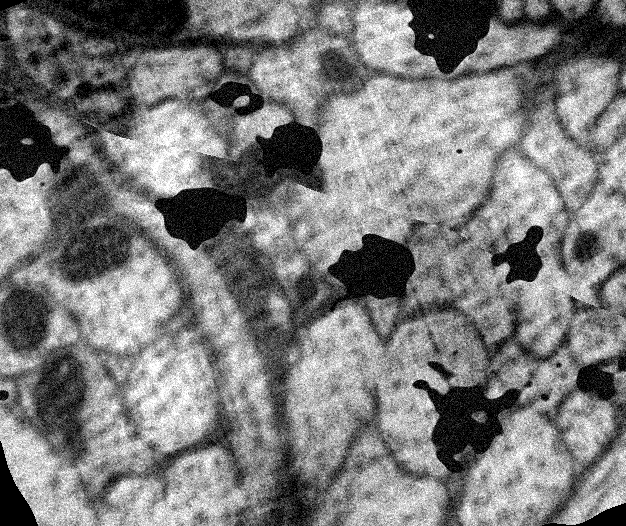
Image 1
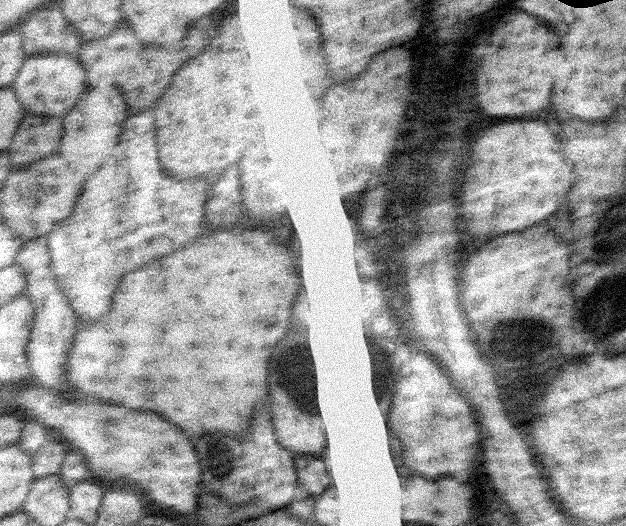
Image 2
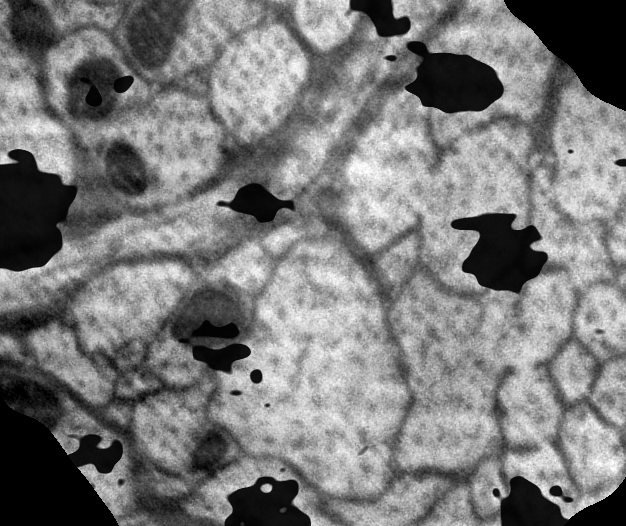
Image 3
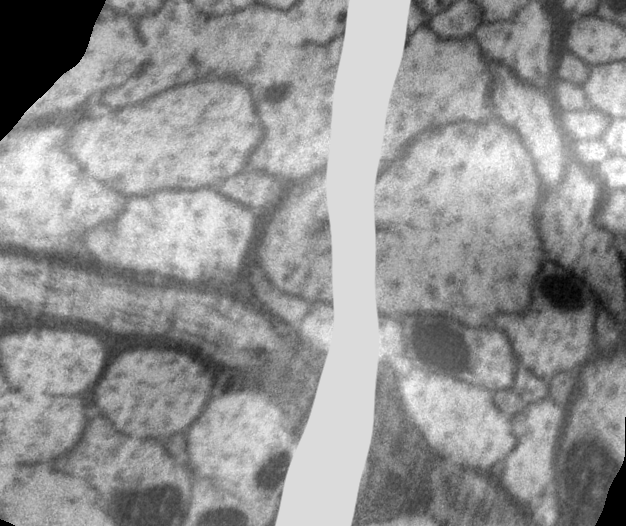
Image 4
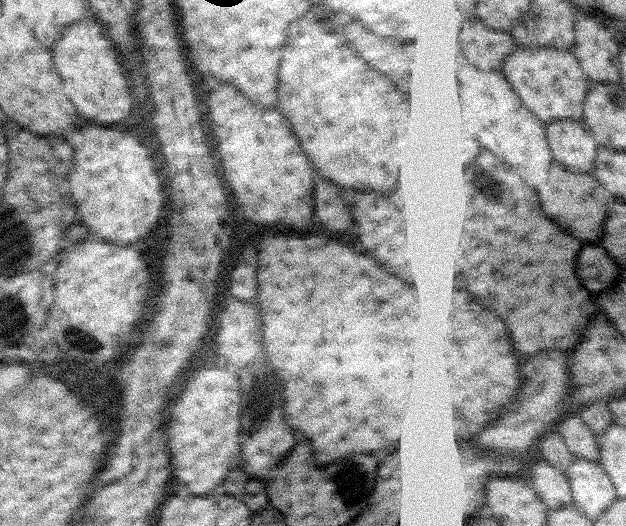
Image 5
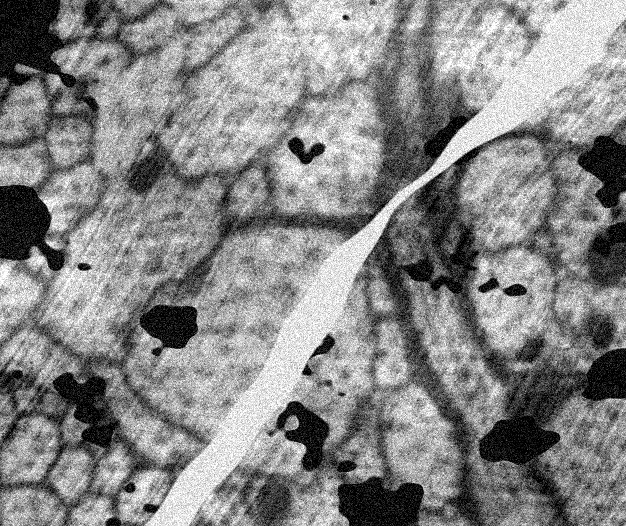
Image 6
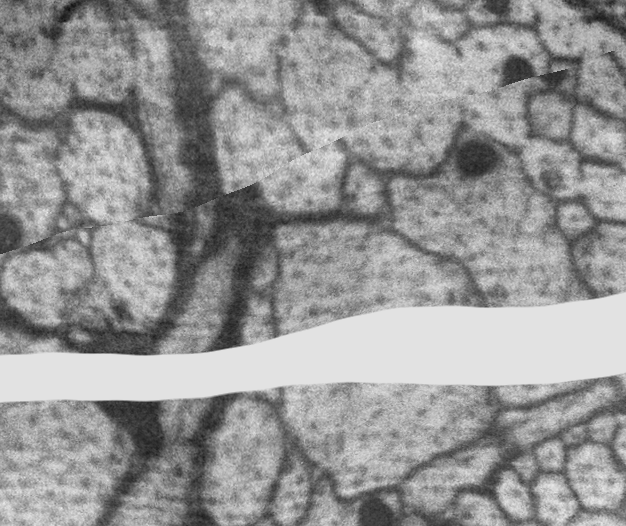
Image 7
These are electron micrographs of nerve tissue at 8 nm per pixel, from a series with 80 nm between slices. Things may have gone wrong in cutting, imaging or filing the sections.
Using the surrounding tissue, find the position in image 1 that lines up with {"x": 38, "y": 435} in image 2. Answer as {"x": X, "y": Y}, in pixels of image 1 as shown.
{"x": 502, "y": 16}

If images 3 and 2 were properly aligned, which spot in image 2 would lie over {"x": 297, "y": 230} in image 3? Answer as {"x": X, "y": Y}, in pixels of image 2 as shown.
{"x": 368, "y": 249}

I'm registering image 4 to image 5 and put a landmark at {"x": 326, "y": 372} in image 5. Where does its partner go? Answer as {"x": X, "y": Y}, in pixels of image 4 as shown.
{"x": 447, "y": 285}

